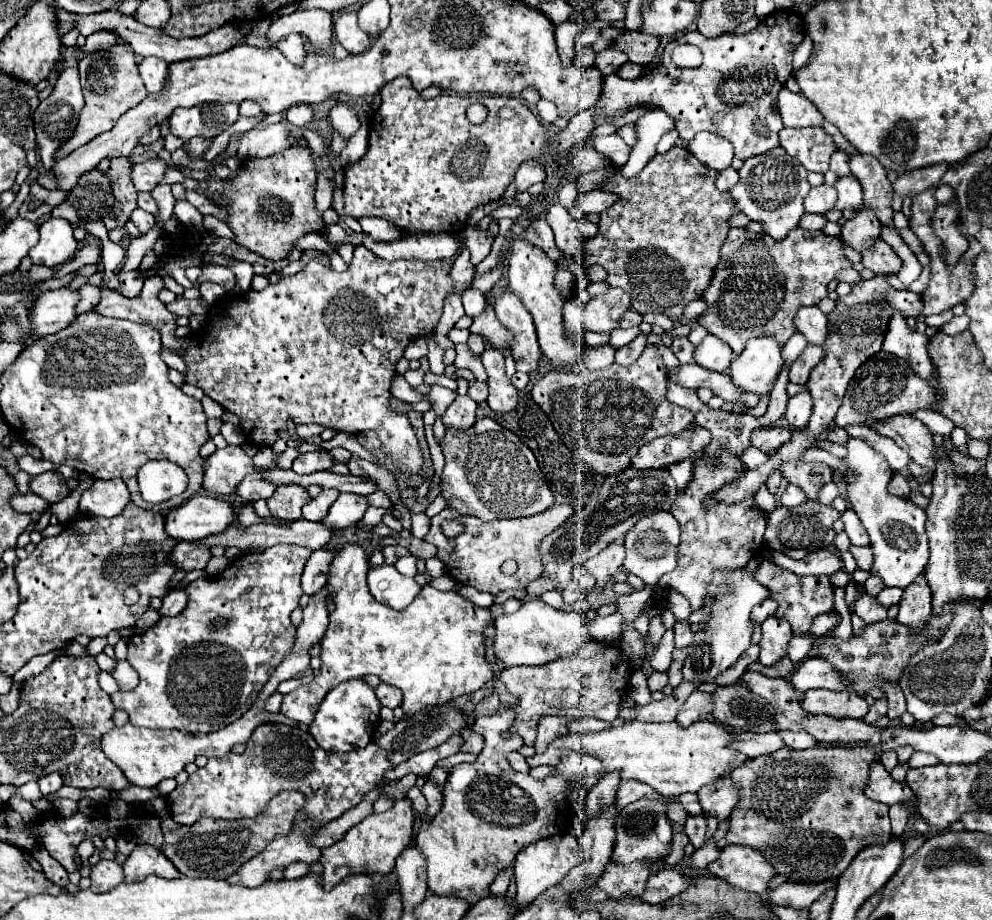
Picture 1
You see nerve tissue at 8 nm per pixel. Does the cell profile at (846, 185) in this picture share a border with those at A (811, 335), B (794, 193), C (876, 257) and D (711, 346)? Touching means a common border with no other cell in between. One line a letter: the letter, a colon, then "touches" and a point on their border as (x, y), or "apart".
A: apart
B: apart
C: apart
D: apart

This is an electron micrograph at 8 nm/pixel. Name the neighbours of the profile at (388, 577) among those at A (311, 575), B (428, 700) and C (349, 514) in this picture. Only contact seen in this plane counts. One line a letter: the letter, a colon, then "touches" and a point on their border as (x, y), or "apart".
A: apart
B: touches (381, 602)
C: apart

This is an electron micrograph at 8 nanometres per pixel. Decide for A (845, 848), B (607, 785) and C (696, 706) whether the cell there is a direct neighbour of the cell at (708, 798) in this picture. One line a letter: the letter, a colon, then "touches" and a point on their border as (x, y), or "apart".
A: touches (737, 793)
B: apart
C: apart

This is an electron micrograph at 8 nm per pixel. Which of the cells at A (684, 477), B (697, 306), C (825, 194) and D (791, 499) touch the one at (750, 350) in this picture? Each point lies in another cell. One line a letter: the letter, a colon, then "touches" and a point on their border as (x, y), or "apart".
A: apart
B: apart
C: apart
D: apart

